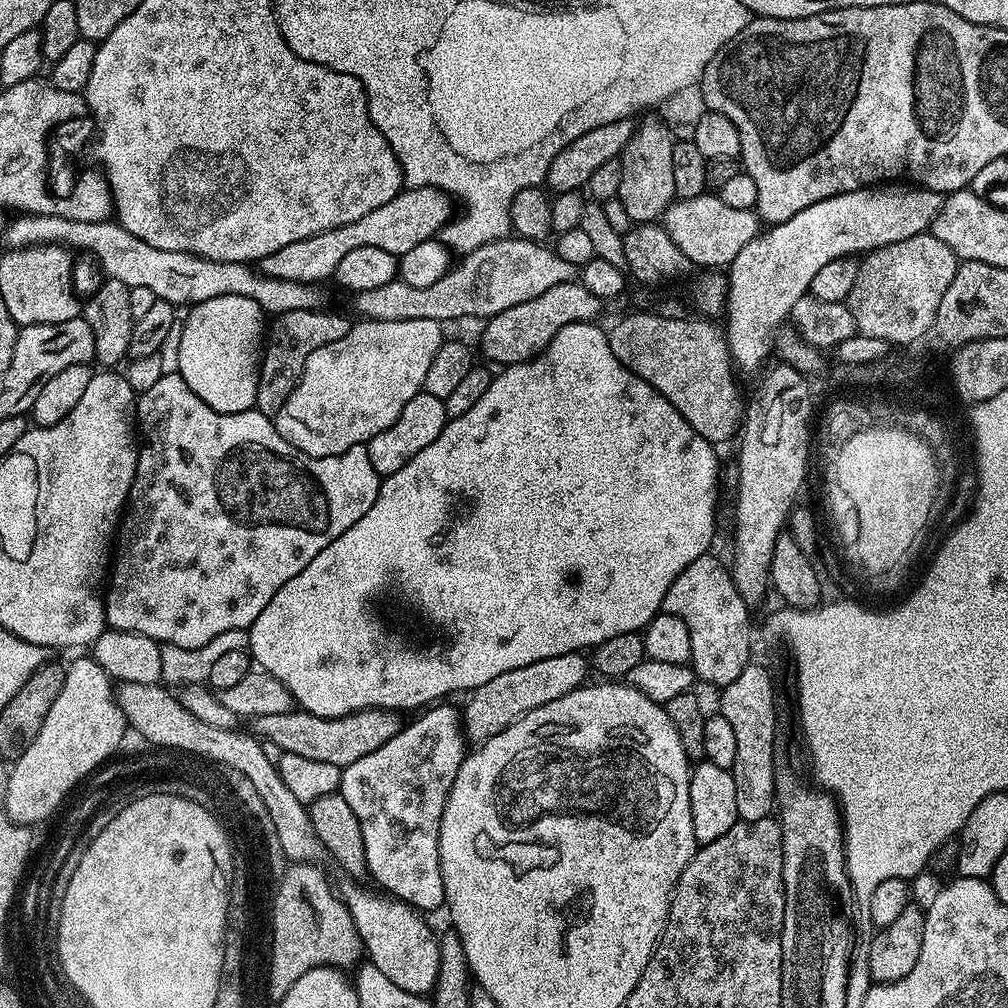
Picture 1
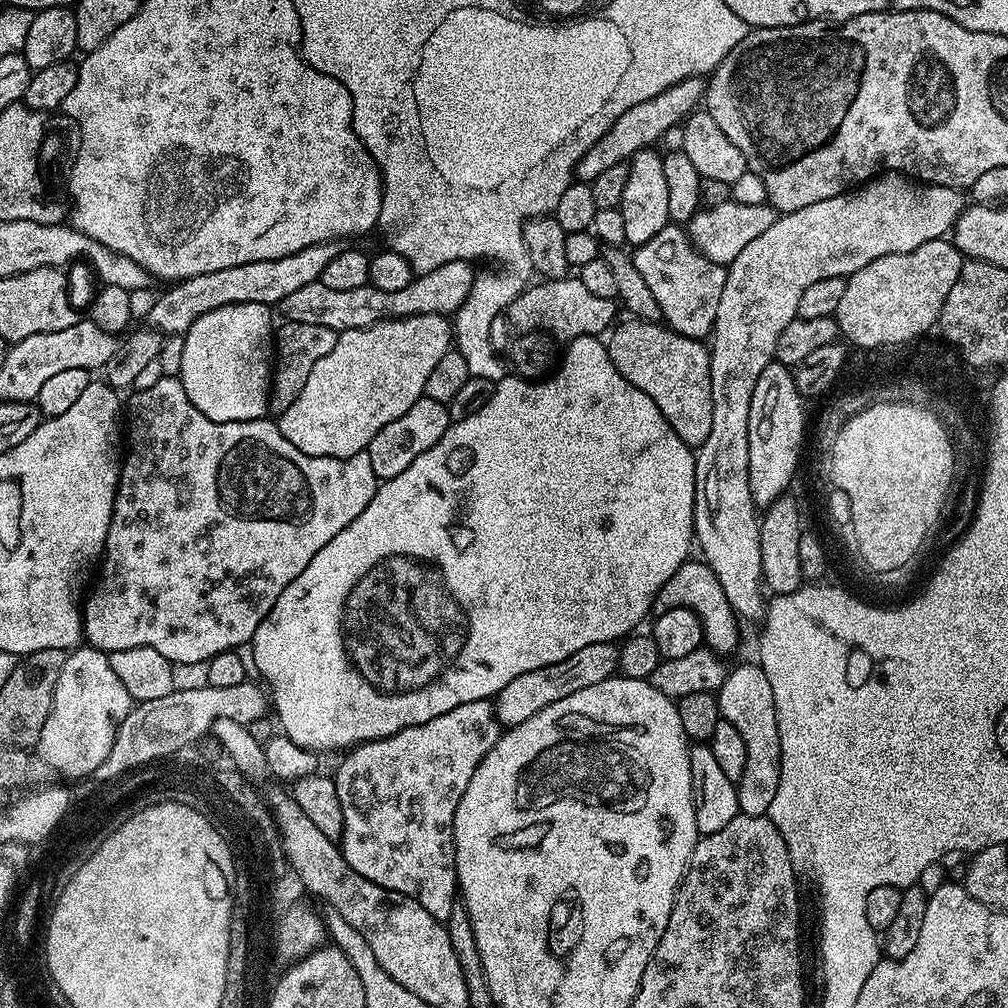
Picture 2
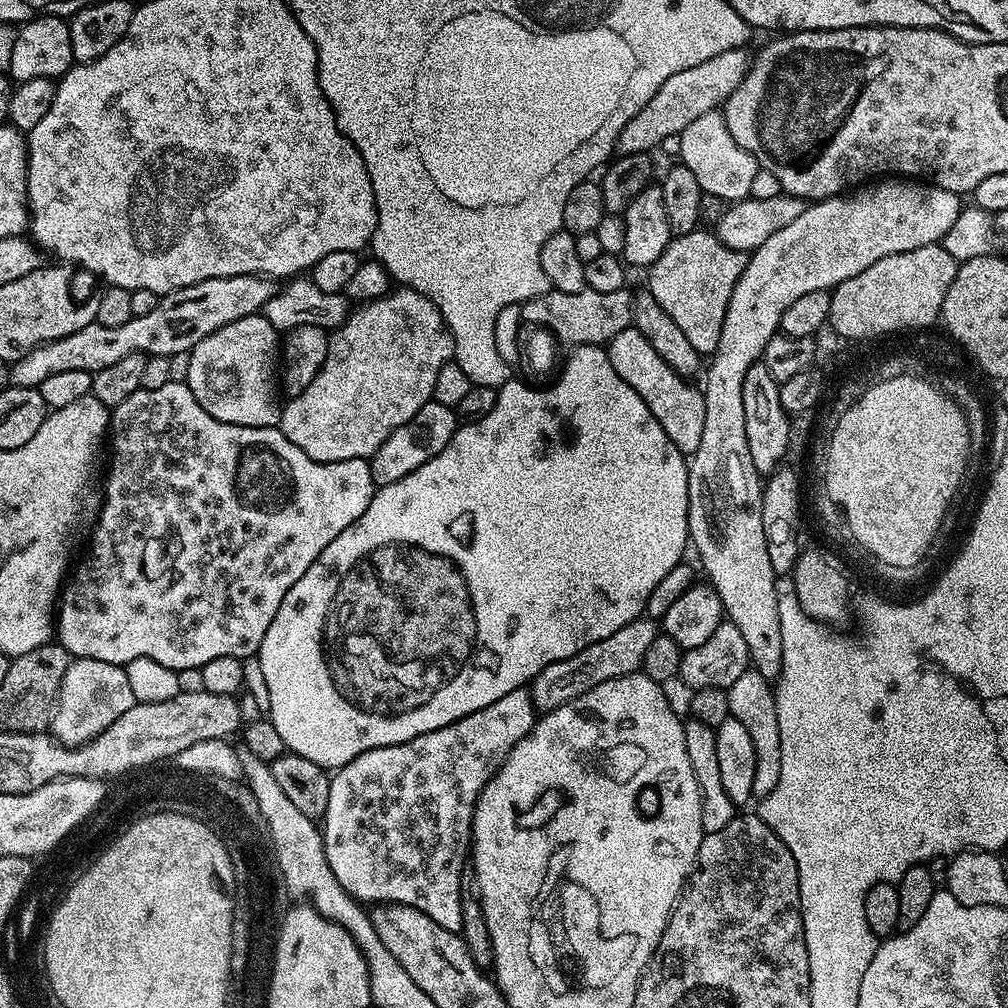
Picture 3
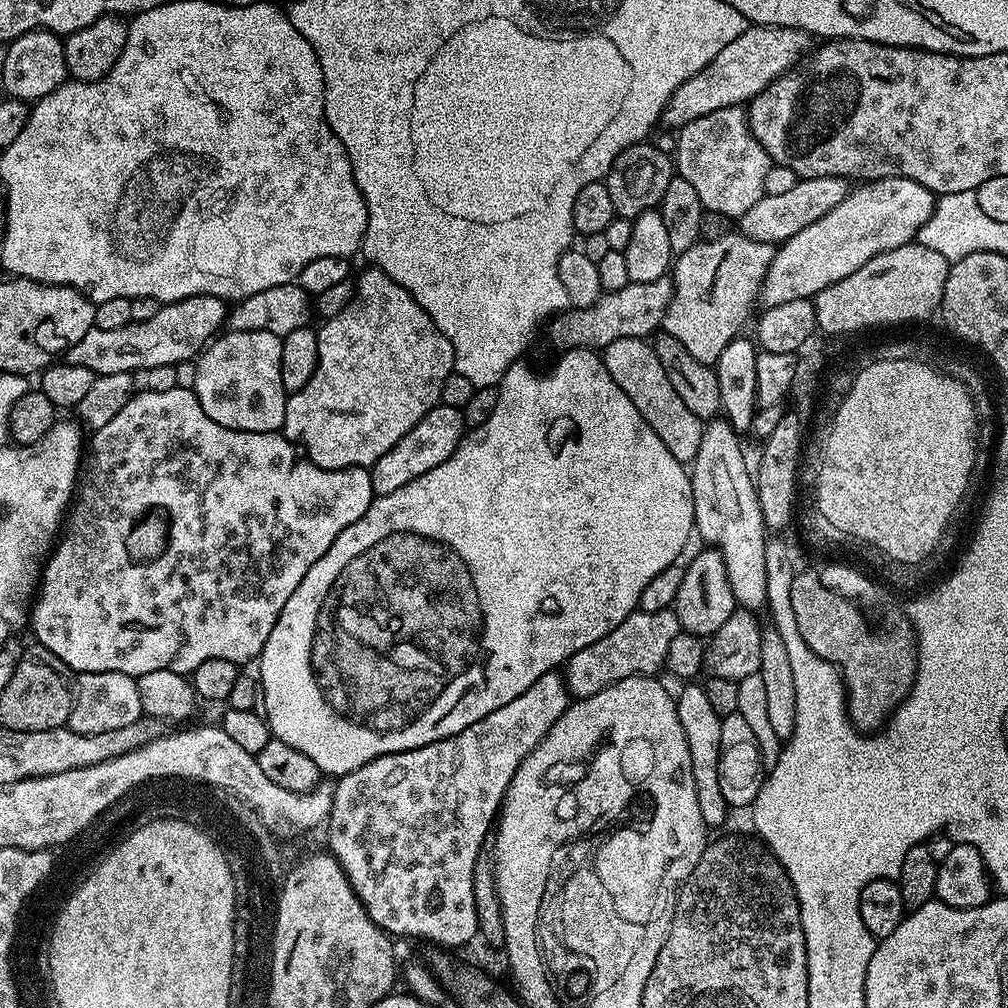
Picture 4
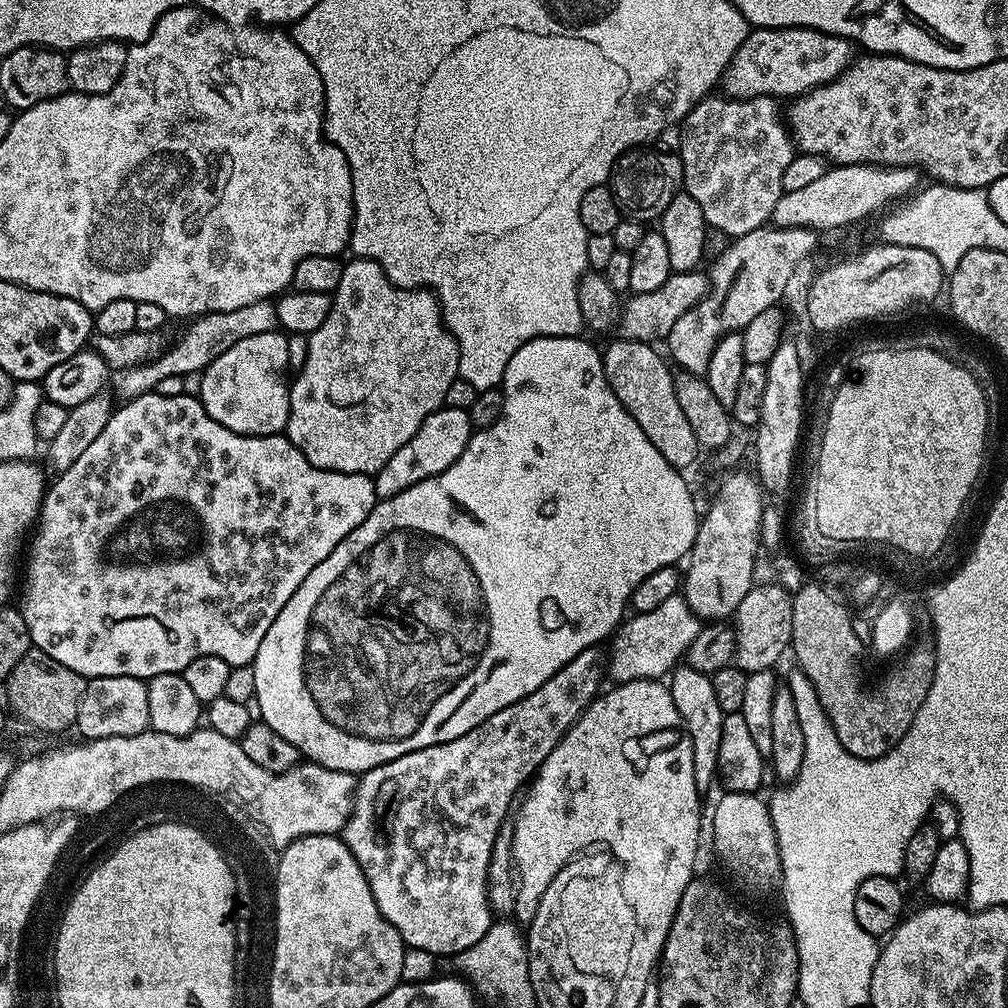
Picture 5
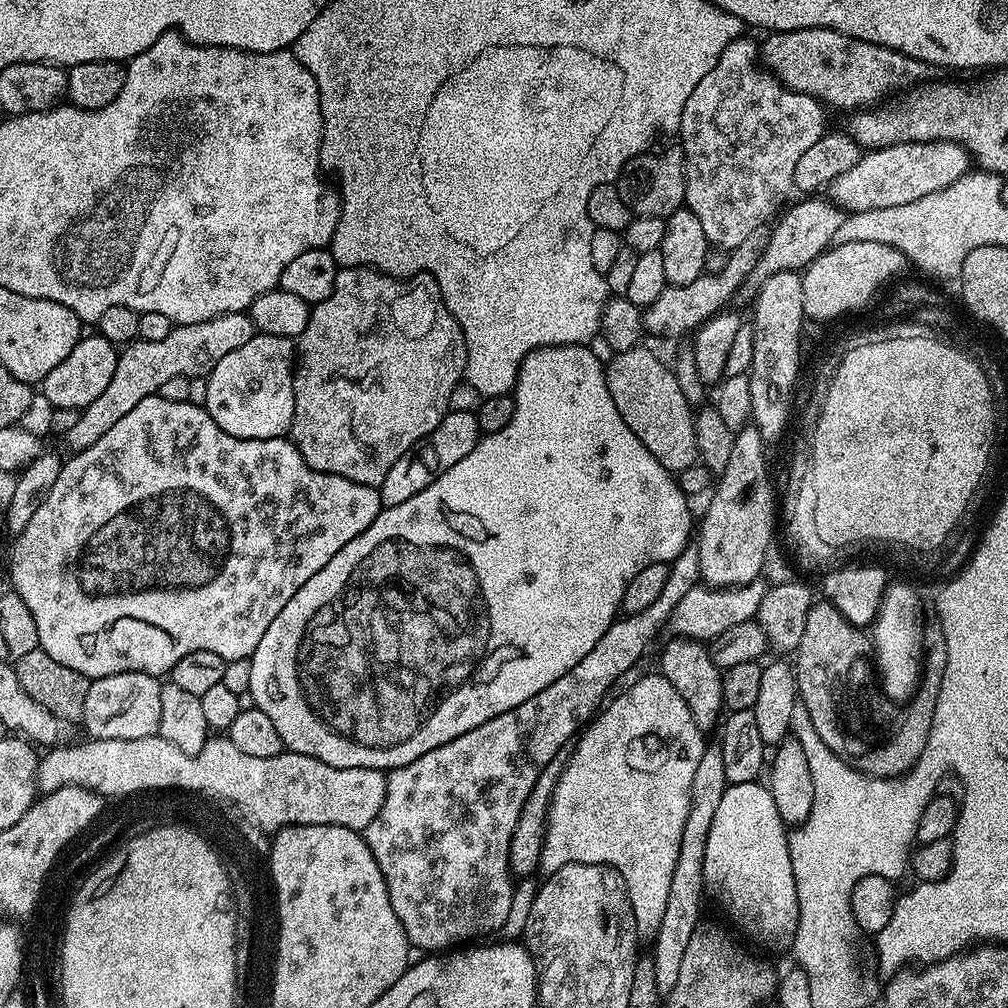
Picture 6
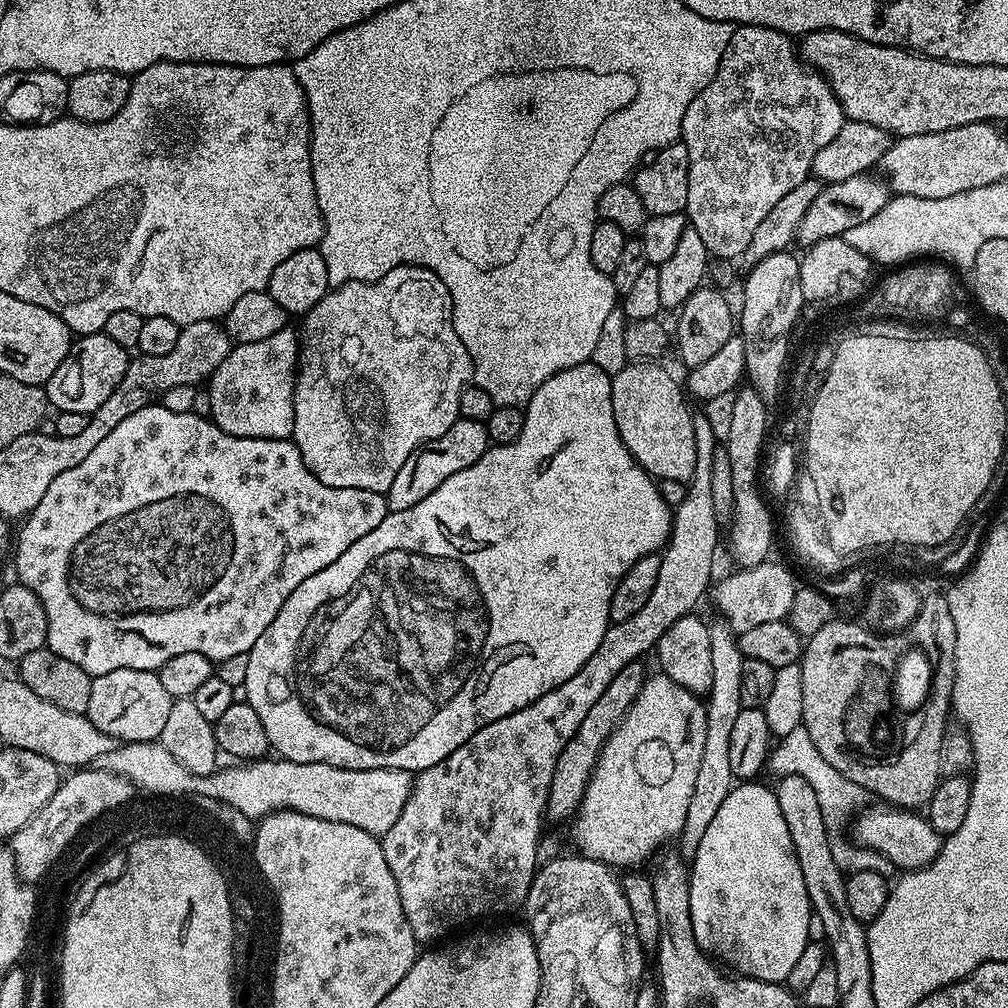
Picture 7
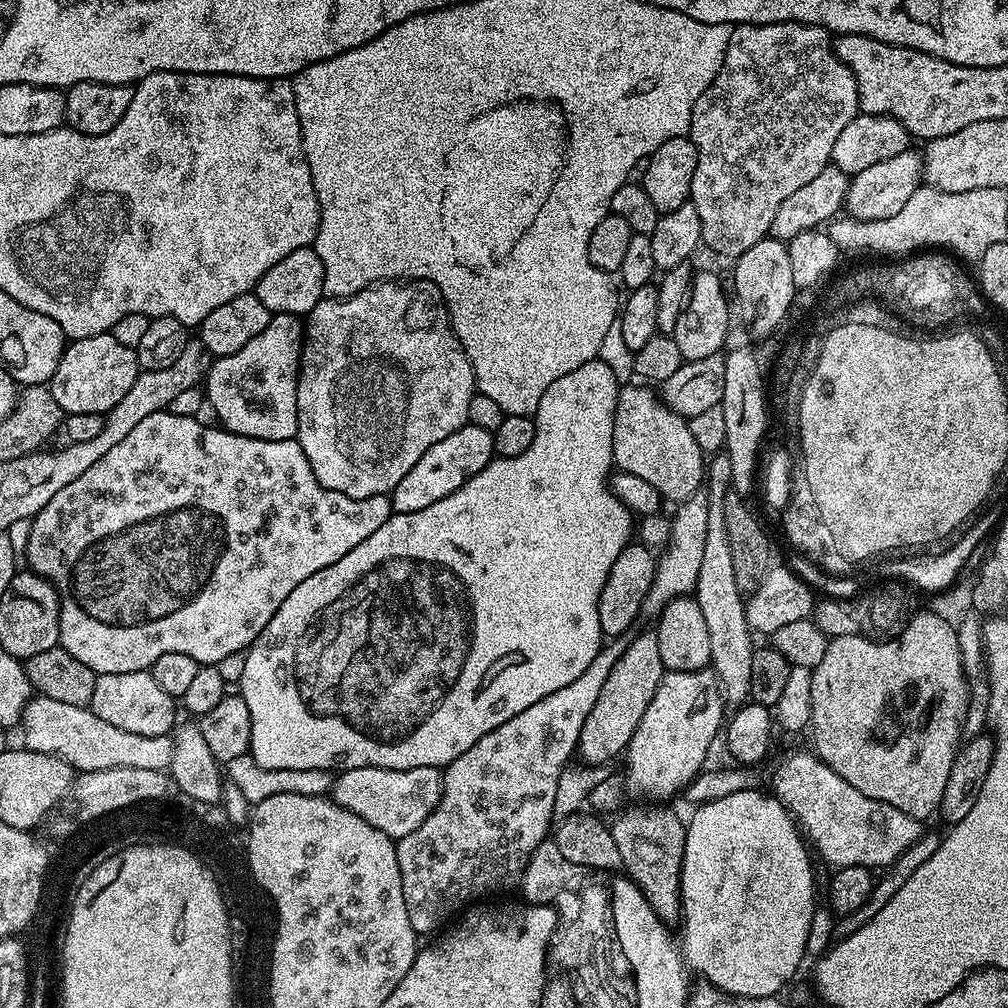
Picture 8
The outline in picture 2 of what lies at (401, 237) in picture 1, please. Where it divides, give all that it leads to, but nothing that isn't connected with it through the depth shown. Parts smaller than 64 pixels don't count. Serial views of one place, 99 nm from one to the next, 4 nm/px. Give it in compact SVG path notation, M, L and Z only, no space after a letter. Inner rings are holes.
M336 242L327 244L315 244L306 246L306 250L298 250L294 254L288 254L286 258L274 258L266 262L246 262L242 266L226 266L226 270L214 270L210 274L198 274L189 280L176 282L171 285L169 292L160 292L154 302L147 323L161 334L183 334L202 314L210 314L210 310L218 310L218 306L230 306L238 302L262 302L269 306L278 306L282 298L287 298L294 290L301 286L310 286L310 282L320 279L322 270L342 251L341 245Z

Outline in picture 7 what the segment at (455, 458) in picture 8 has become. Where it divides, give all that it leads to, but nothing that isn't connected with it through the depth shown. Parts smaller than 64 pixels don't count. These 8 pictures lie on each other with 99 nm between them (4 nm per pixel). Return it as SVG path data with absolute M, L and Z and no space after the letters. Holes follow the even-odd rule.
M463 418L456 420L454 426L450 426L446 434L442 434L442 438L428 441L414 454L410 454L410 458L406 458L402 470L398 470L394 482L390 482L390 490L386 494L388 511L410 510L410 506L422 502L426 494L434 494L434 490L438 490L438 486L442 486L442 482L446 482L450 474L458 474L458 470L466 470L466 466L474 466L474 462L478 462L478 458L482 458L482 454L488 451L489 447L485 421Z

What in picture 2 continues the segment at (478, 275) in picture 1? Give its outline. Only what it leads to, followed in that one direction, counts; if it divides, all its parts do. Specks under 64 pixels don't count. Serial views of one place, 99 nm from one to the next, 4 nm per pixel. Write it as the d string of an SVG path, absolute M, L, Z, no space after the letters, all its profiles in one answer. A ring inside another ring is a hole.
M467 260L446 262L446 266L438 266L438 270L421 272L402 290L378 290L371 283L358 286L358 290L330 290L330 286L322 286L319 280L310 282L310 286L301 286L282 298L278 312L284 315L287 322L310 322L310 326L330 326L336 333L346 330L358 330L383 320L397 320L407 316L422 314L438 314L451 317L460 309L462 302L472 289L474 273L473 265Z

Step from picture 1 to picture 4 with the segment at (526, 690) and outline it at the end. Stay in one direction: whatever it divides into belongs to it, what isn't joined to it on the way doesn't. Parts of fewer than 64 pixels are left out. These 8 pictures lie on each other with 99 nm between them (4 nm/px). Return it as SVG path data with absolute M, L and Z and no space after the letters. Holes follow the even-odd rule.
M672 608L631 612L621 624L610 630L610 634L606 634L606 638L590 642L586 650L578 650L578 654L570 657L562 668L564 687L573 697L583 698L598 694L598 690L606 690L631 676L655 677L656 671L664 668L670 642L674 642L679 632L680 623Z

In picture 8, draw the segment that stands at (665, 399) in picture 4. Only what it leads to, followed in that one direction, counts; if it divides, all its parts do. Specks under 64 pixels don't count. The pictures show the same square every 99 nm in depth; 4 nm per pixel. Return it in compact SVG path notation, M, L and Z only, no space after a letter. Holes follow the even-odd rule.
M643 383L628 384L616 393L616 409L612 415L612 462L619 471L637 475L645 482L650 482L658 490L665 501L689 500L696 492L701 491L706 480L706 454L694 442L690 435L687 419L679 416L664 403L659 395L651 392L651 387Z

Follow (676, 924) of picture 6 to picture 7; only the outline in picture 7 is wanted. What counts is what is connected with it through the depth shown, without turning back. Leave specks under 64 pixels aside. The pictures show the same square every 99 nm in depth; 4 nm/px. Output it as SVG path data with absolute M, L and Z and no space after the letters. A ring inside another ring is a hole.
M713 623L710 627L710 659L714 666L714 682L706 694L706 743L702 746L702 762L698 764L698 779L694 781L694 794L690 794L690 806L686 810L686 822L678 837L678 848L685 857L695 857L698 846L702 842L702 834L706 834L706 826L714 822L714 814L722 807L722 802L732 792L734 777L730 770L730 734L734 731L734 721L745 708L742 702L742 666L746 657L740 652L737 633L727 623Z

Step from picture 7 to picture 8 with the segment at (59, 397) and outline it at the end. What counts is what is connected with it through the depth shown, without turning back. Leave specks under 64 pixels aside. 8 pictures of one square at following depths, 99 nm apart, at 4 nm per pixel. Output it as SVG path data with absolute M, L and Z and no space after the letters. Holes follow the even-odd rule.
M103 332L94 334L94 338L71 341L65 347L58 362L58 370L52 375L50 387L61 413L106 414L118 406L122 398L126 398L126 390L134 386L141 371L136 349L122 346L122 342L118 342L111 332Z

